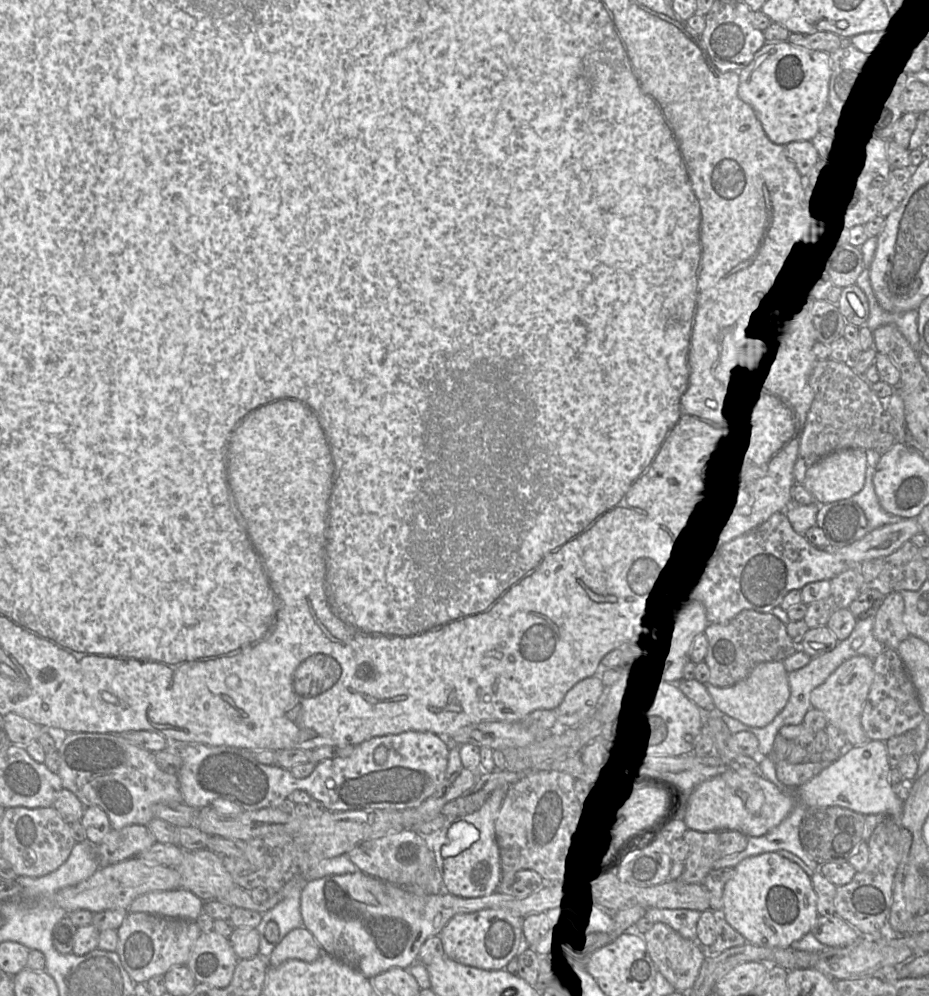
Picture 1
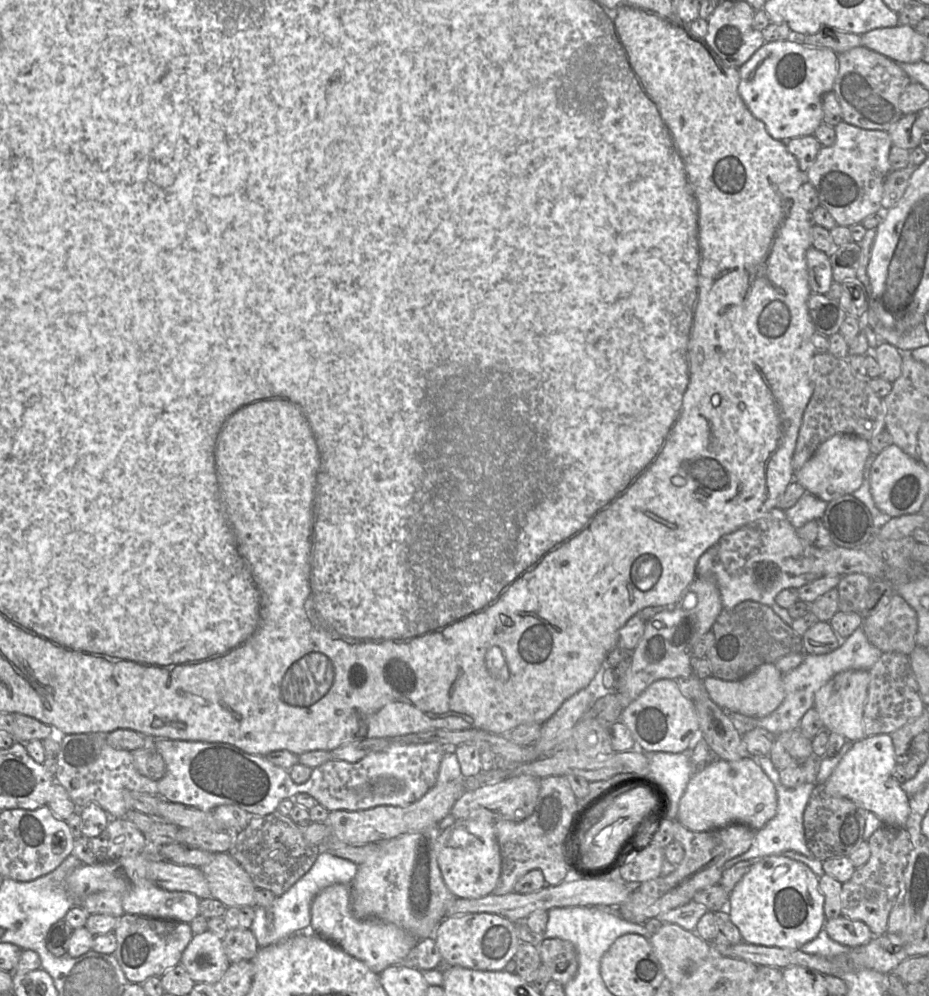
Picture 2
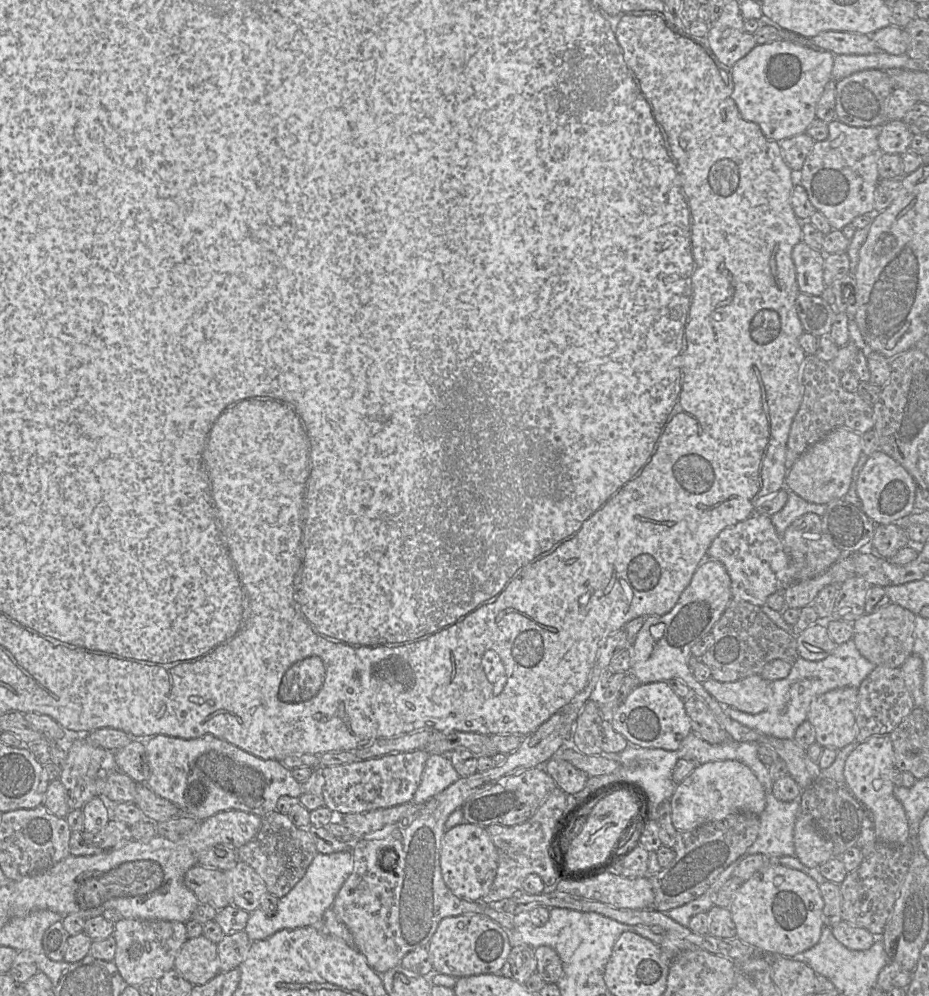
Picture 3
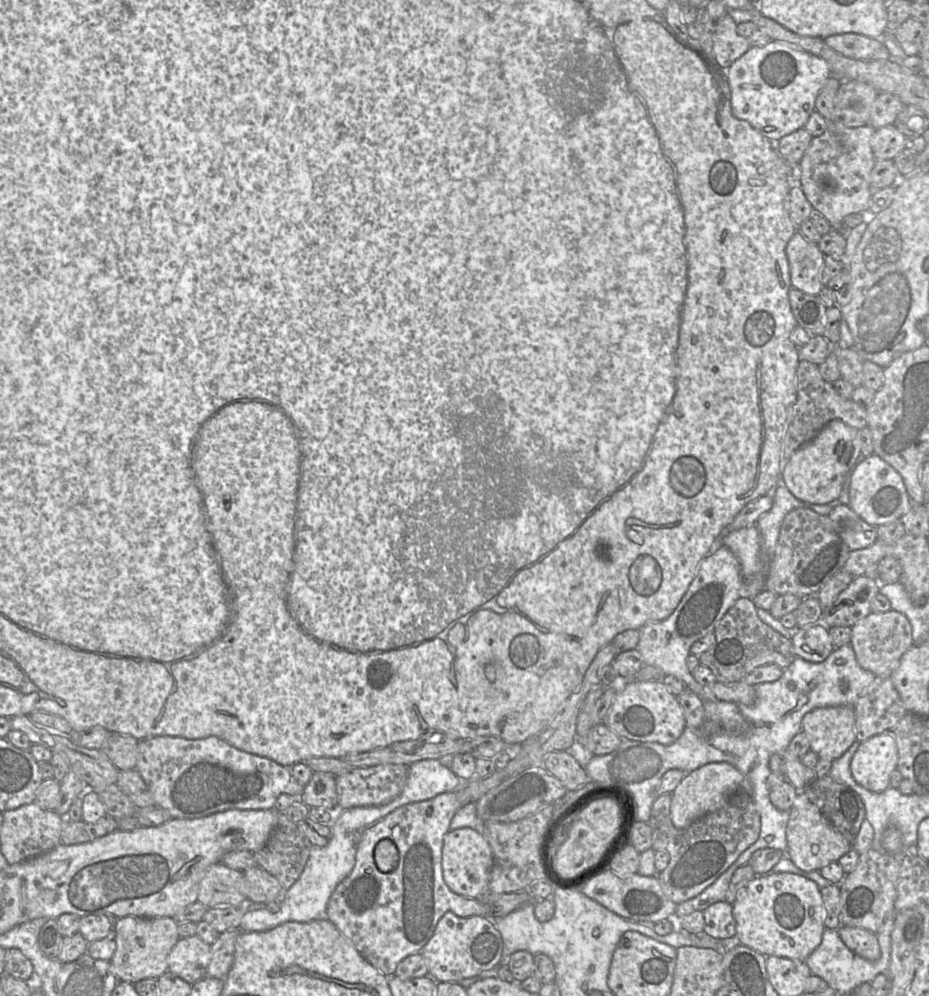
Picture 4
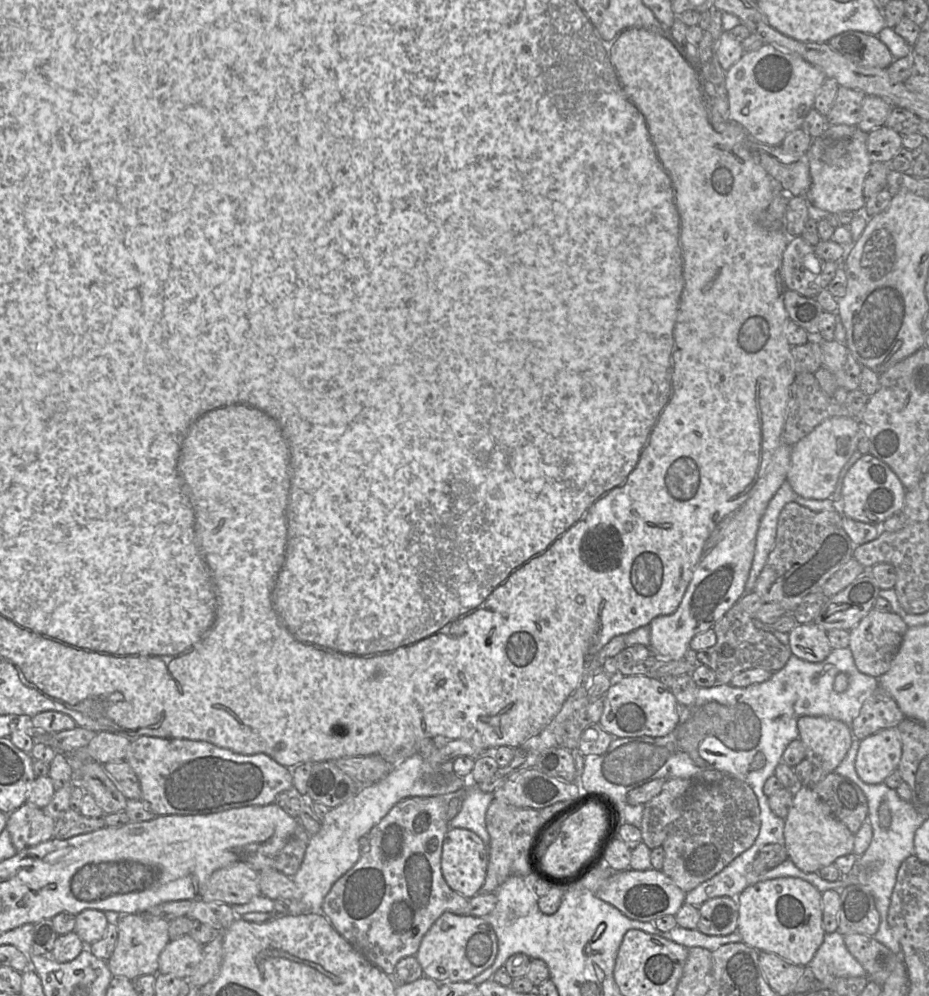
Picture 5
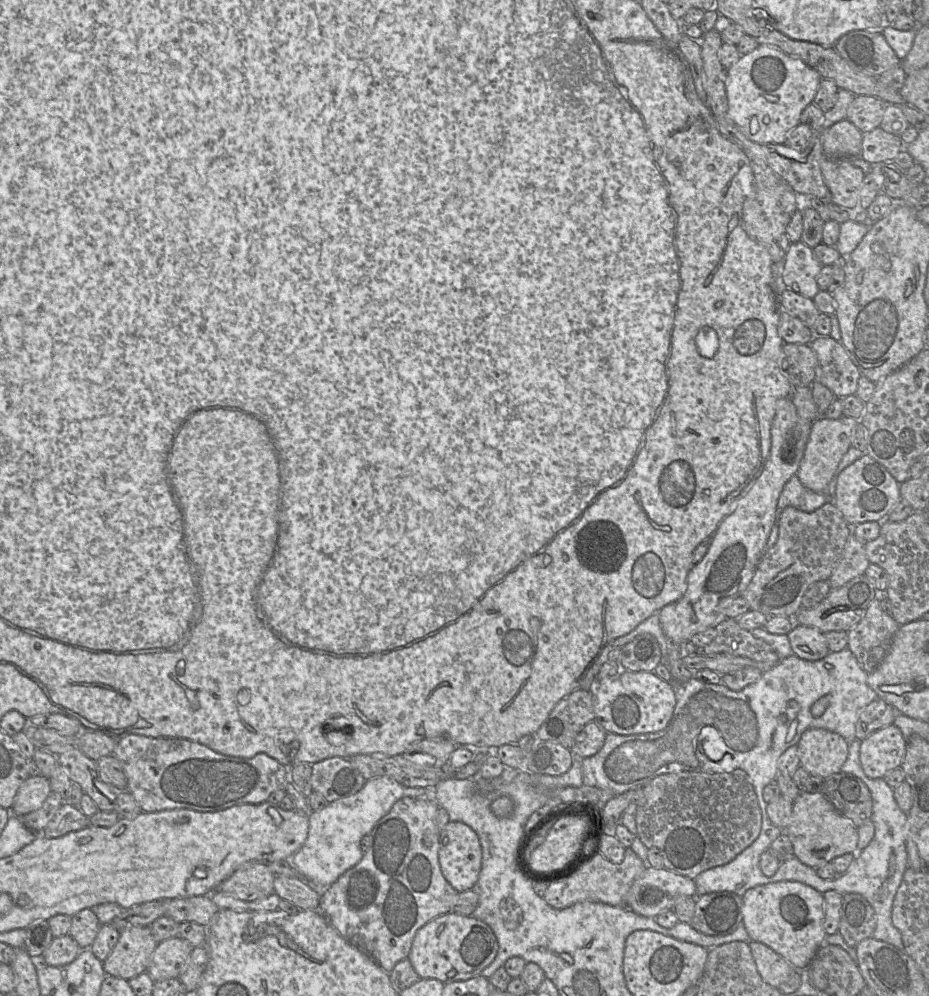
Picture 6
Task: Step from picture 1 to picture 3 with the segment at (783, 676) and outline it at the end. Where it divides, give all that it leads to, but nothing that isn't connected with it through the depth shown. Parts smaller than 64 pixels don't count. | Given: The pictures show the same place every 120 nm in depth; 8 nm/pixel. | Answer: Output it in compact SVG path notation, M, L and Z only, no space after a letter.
M760 674L735 682L719 682L711 677L702 685L724 707L733 707L749 714L763 712L771 700L770 682Z

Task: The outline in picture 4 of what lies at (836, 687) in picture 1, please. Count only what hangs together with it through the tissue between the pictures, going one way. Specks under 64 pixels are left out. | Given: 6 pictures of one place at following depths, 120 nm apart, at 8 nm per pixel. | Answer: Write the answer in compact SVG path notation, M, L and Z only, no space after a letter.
M854 706L816 708L802 719L810 750L819 758L835 760L856 741Z

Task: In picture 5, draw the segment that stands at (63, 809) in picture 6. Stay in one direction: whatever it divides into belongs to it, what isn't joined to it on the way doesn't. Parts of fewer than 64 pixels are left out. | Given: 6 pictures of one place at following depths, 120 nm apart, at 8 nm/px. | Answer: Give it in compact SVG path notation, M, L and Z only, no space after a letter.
M70 809L55 820L53 838L65 840L74 836L95 832L106 827L104 816L89 818Z

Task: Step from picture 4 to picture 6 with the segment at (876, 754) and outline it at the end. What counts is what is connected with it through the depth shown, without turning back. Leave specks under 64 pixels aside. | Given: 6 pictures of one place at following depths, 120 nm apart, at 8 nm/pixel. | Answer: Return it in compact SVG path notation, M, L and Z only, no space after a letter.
M893 723L863 739L860 762L865 774L872 779L884 778L899 768L906 754L906 742L901 730Z

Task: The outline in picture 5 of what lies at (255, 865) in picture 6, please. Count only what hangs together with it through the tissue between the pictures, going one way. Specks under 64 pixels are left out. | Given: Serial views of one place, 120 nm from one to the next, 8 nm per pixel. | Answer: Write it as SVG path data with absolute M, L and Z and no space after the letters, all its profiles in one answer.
M242 861L213 872L201 899L232 906L246 904L260 894L259 872Z

